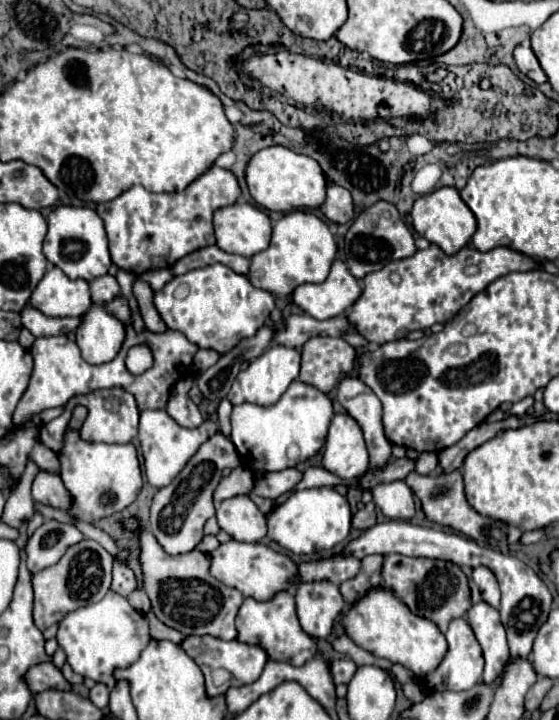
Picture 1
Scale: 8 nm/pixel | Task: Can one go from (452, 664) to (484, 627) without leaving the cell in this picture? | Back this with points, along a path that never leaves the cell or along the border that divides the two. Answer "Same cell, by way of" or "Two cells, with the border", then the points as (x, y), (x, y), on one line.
Two cells, with the border (466, 618), (483, 652), (484, 673), (482, 682)

